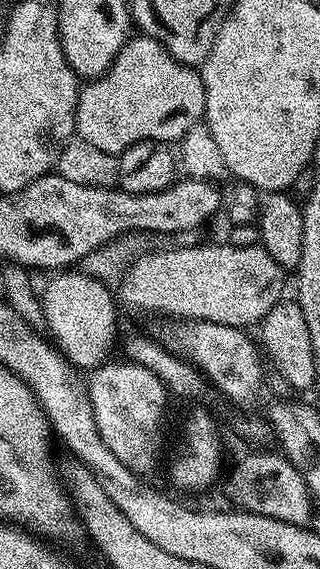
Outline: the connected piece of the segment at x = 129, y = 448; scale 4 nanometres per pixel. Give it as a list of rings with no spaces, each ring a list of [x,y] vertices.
[[[104,363],[90,373],[91,405],[99,418],[103,441],[125,466],[136,474],[144,474],[155,464],[163,444],[163,423],[167,420],[169,393],[163,381],[136,364]]]

